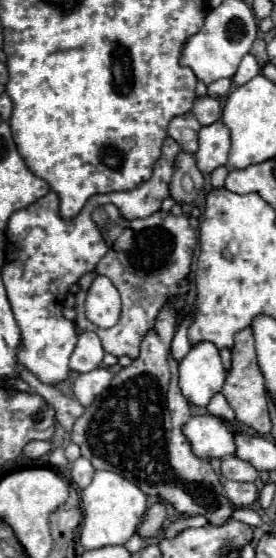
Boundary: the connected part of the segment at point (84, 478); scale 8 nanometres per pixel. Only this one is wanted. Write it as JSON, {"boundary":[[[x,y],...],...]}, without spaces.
{"boundary":[[[78,458],[74,464],[72,464],[72,482],[78,486],[78,488],[86,488],[92,478],[94,478],[94,466],[90,464],[90,460],[86,458]]]}

